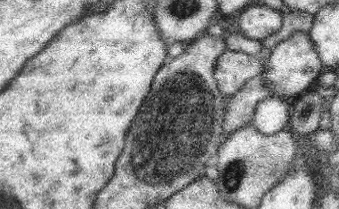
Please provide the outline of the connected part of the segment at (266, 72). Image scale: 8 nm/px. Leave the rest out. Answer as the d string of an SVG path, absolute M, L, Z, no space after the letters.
M295 32L290 38L279 41L275 48L271 50L269 58L263 60L264 68L261 76L265 80L265 86L277 94L277 97L285 96L290 99L296 99L303 94L315 79L321 75L323 62L319 60L319 54L315 52L313 40L309 39L307 33Z

